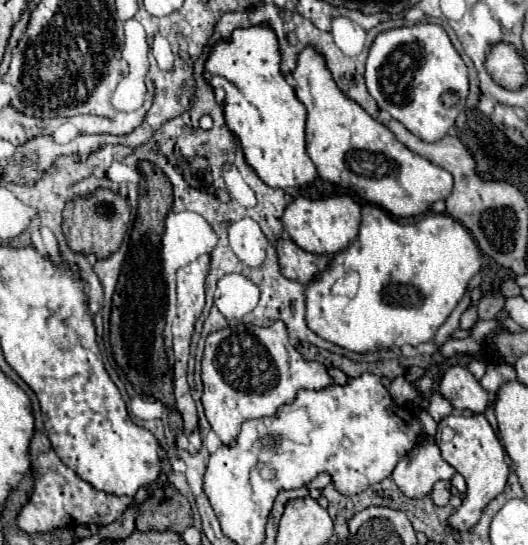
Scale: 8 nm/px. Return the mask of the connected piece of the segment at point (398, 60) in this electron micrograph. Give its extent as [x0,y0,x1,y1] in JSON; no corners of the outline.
[366,23,468,141]

